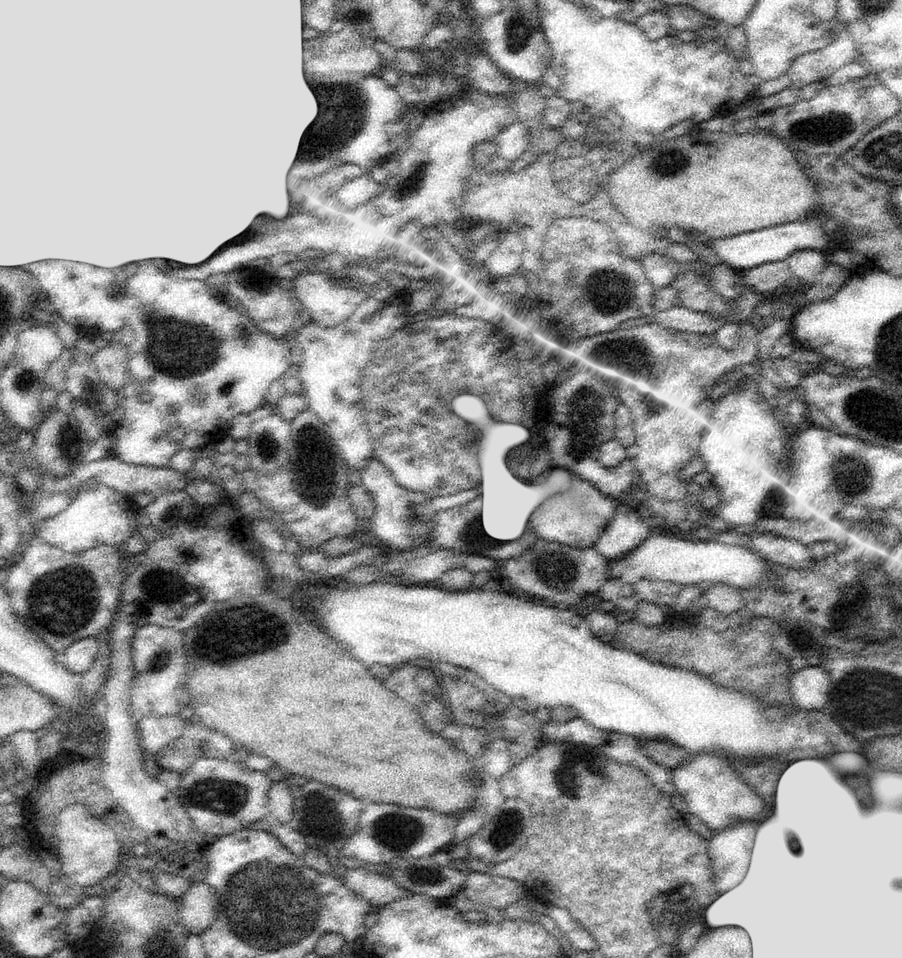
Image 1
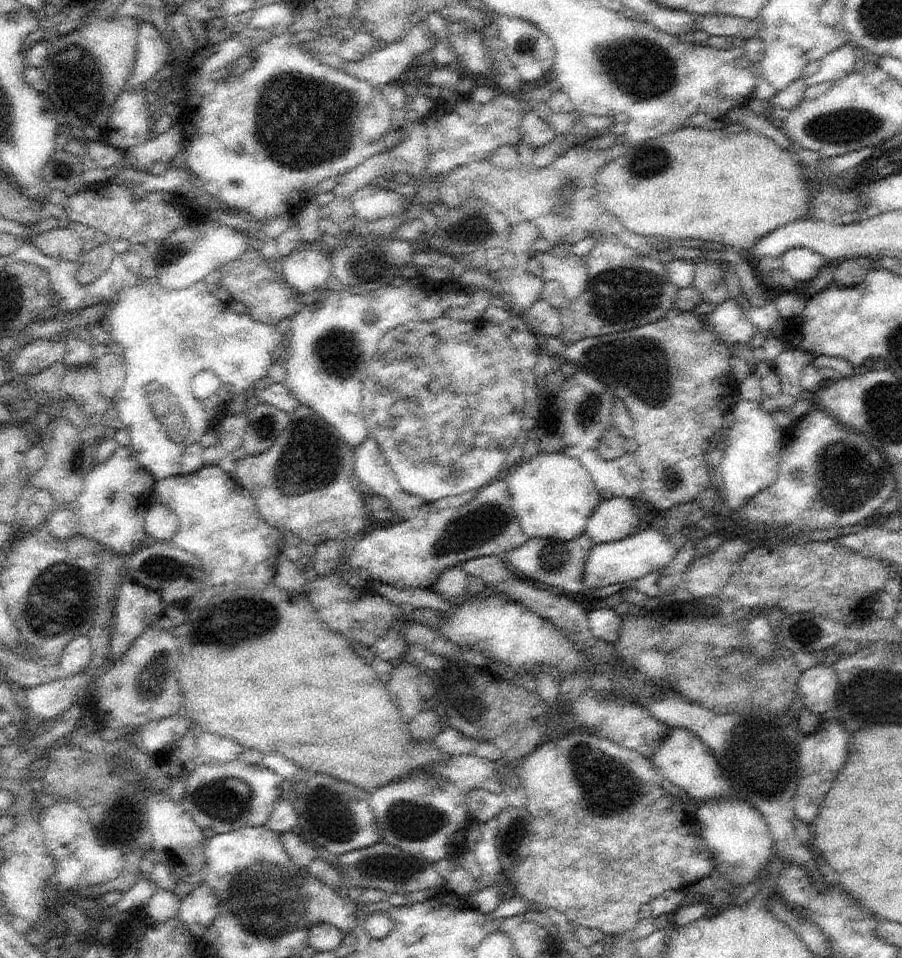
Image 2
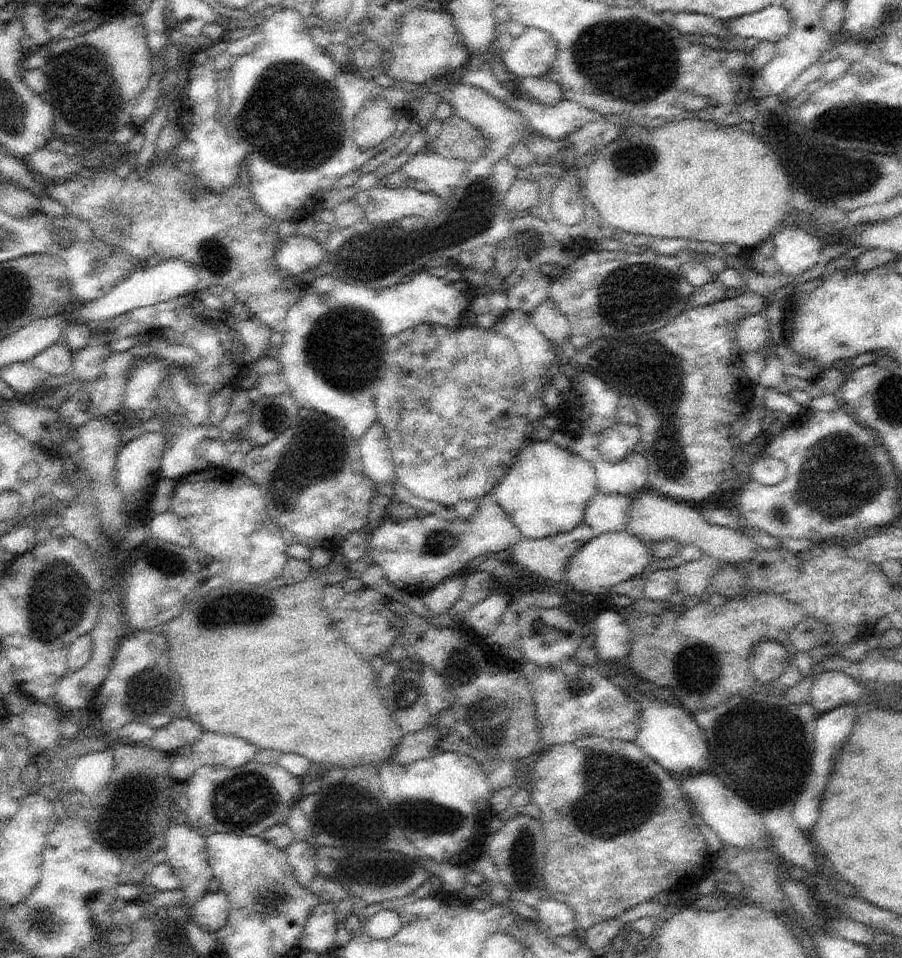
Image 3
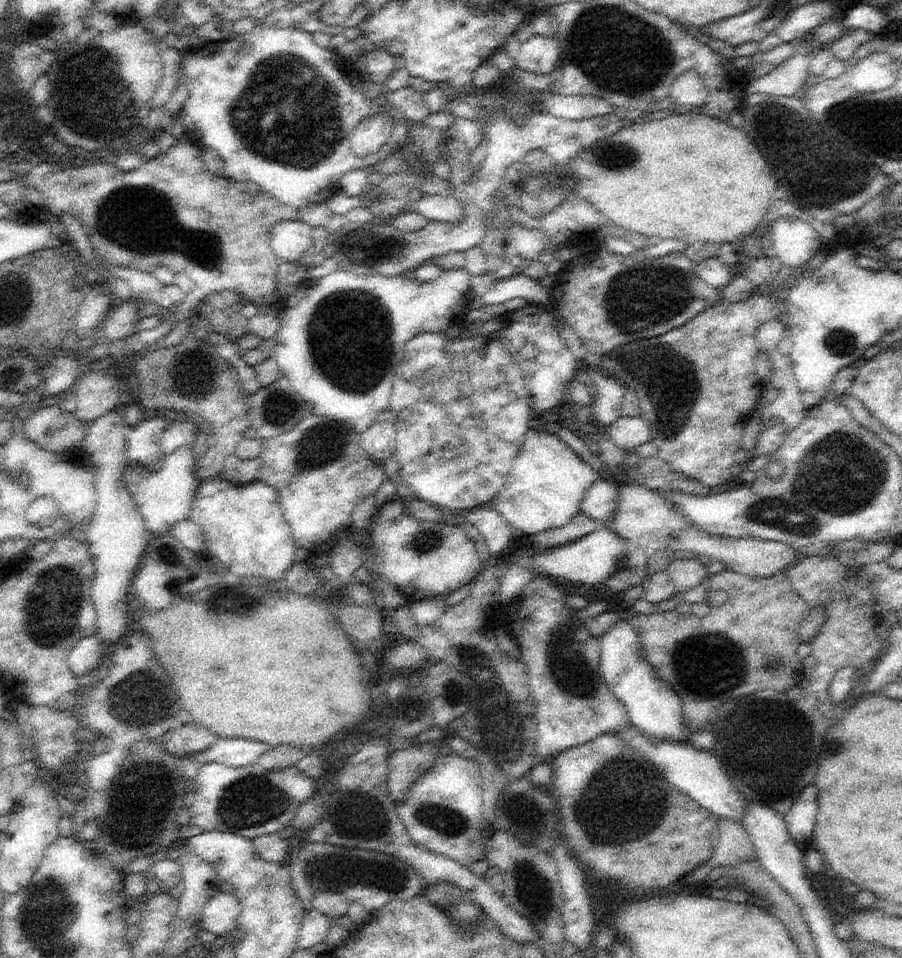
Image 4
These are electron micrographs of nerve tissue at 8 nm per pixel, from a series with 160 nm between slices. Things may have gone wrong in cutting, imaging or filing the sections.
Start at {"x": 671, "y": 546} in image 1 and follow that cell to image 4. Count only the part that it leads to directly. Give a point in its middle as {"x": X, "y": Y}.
{"x": 593, "y": 560}

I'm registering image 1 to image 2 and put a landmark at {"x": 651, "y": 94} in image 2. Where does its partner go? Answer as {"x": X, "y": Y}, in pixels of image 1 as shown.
{"x": 647, "y": 91}

